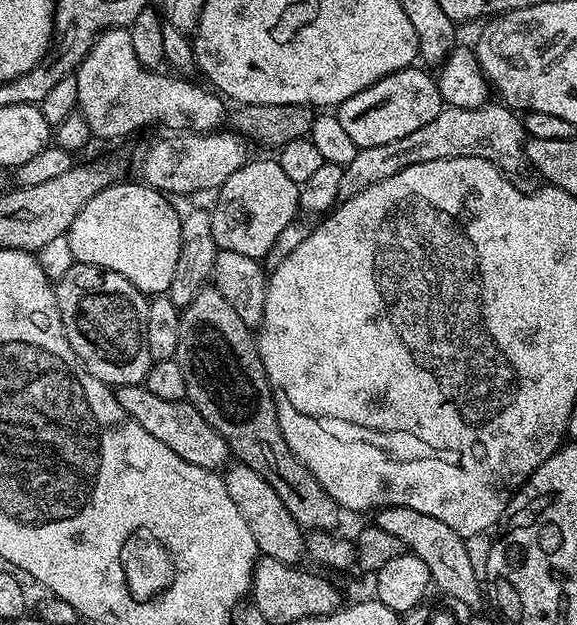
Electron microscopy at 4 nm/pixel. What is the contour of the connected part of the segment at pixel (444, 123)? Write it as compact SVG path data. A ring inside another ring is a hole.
M488 102L483 108L472 110L443 107L432 122L397 142L359 148L356 158L342 169L340 197L347 200L360 194L360 190L368 190L368 186L376 186L376 182L384 182L384 178L392 178L392 174L400 174L400 170L408 170L408 166L420 166L420 162L436 162L444 158L484 158L484 162L492 162L492 166L501 170L516 190L537 192L540 177L528 162L527 139L519 113L501 102Z

